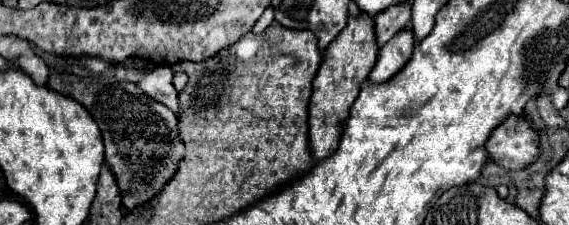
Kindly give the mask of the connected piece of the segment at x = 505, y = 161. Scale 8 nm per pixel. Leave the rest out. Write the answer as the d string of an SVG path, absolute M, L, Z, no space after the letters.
M515 116L507 118L487 142L491 160L507 170L519 170L531 164L539 156L537 132L531 128L529 120L519 120Z

